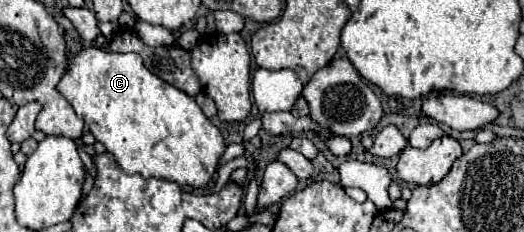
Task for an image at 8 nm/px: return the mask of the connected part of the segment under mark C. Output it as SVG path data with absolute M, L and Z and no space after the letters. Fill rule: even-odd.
M97 47L81 49L69 57L69 65L57 91L73 105L75 113L85 119L85 125L89 125L93 137L105 145L119 167L129 175L139 173L145 179L161 177L197 189L209 183L217 161L225 151L225 141L219 129L203 115L195 99L153 75L137 53L107 53Z

